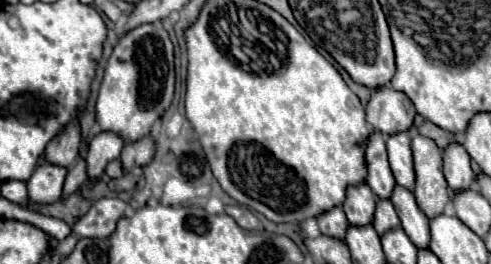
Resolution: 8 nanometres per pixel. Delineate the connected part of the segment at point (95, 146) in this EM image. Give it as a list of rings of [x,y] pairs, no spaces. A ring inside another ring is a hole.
[[[97,134],[91,142],[89,142],[89,150],[87,150],[87,180],[95,182],[99,180],[99,176],[105,172],[105,166],[111,160],[117,160],[121,150],[123,150],[123,142],[121,138],[113,138],[113,134]]]

